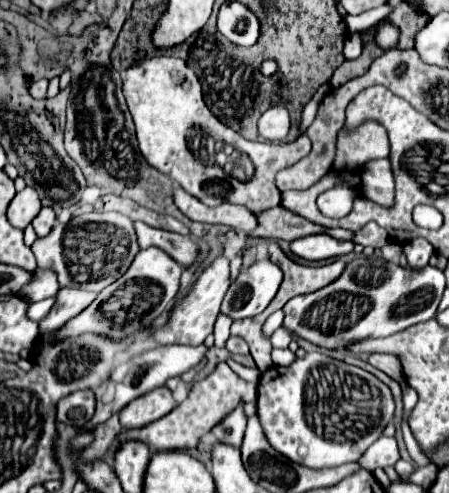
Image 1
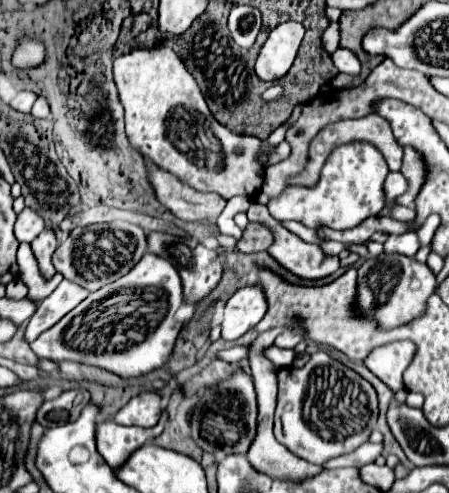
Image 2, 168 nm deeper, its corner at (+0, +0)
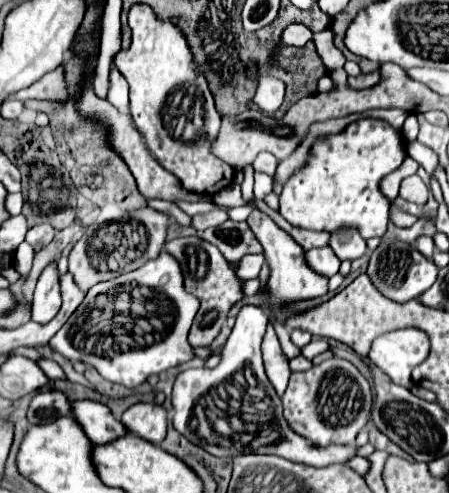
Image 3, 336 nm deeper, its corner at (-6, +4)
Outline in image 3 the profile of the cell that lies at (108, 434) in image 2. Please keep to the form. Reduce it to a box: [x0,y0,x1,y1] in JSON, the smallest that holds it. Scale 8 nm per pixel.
[72,401,126,445]

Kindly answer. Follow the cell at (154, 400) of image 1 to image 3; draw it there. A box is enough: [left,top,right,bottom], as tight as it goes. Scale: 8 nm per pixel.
[120,403,168,445]

